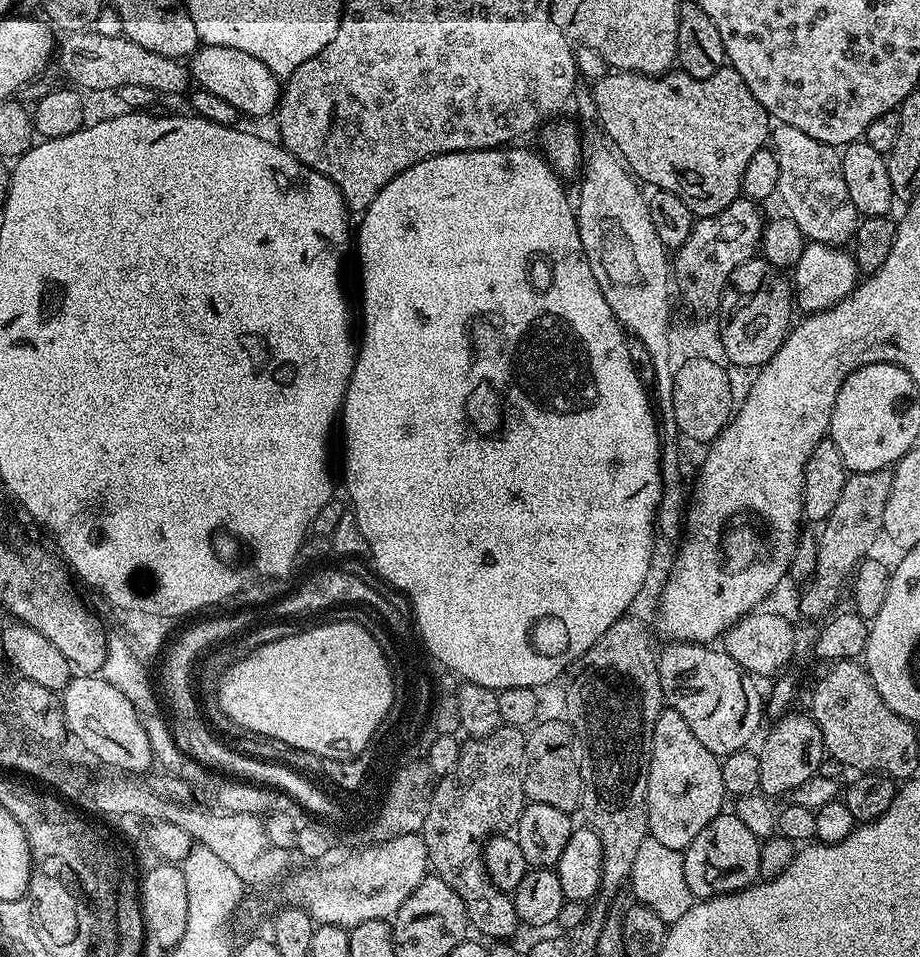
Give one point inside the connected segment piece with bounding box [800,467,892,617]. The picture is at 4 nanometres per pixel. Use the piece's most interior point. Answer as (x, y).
(850, 531)

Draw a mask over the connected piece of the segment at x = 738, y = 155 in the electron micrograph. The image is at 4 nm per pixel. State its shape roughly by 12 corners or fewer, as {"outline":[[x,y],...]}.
{"outline":[[742,74],[591,87],[628,172],[700,218],[770,140]]}

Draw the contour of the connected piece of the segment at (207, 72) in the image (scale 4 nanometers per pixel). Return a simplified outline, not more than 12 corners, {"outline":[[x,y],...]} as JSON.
{"outline":[[204,44],[186,67],[196,88],[238,114],[277,111],[281,81],[246,50]]}

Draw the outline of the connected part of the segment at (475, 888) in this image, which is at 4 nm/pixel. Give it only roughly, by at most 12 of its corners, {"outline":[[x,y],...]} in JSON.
{"outline":[[521,729],[469,739],[433,790],[431,871],[489,941],[518,929],[484,867],[526,803]]}

